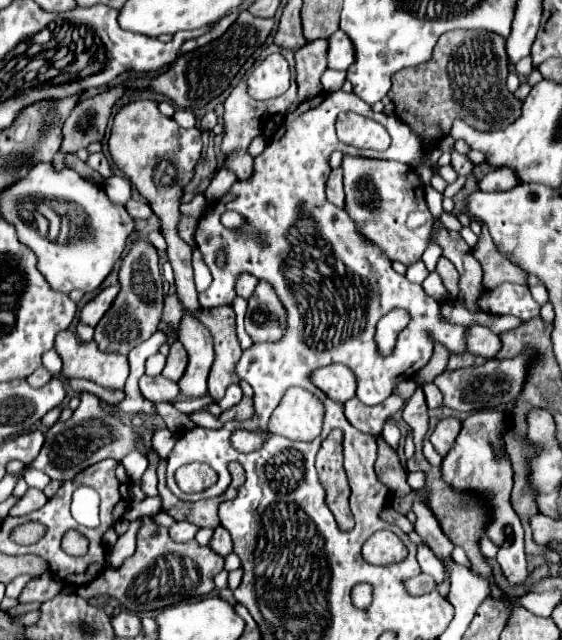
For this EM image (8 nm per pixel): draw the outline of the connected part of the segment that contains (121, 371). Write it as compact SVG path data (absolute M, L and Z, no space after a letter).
M62 330L56 336L54 350L58 352L58 356L64 362L64 368L62 368L64 378L84 378L84 380L90 380L90 382L94 382L94 384L98 384L102 388L114 388L114 390L124 388L124 382L126 382L128 370L130 370L126 356L104 354L104 352L98 350L96 342L82 342L76 336L76 332L72 332L72 330Z

